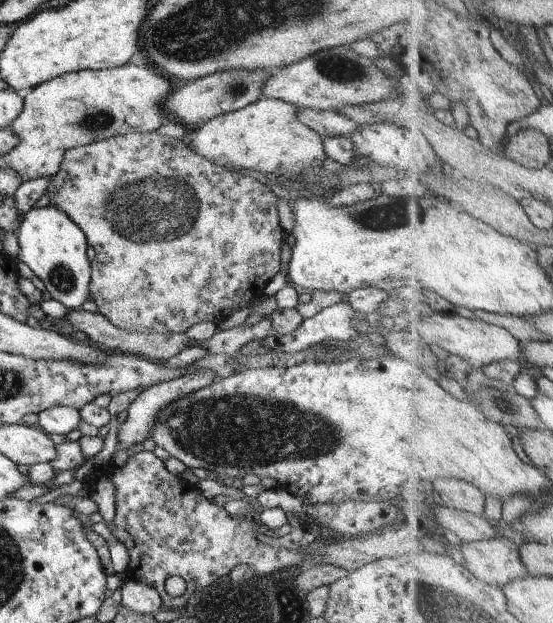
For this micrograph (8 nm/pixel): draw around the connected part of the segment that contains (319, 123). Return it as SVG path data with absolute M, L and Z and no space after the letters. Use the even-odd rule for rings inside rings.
M297 108L298 120L321 137L348 137L358 126L346 115L336 111L317 111L314 109Z

